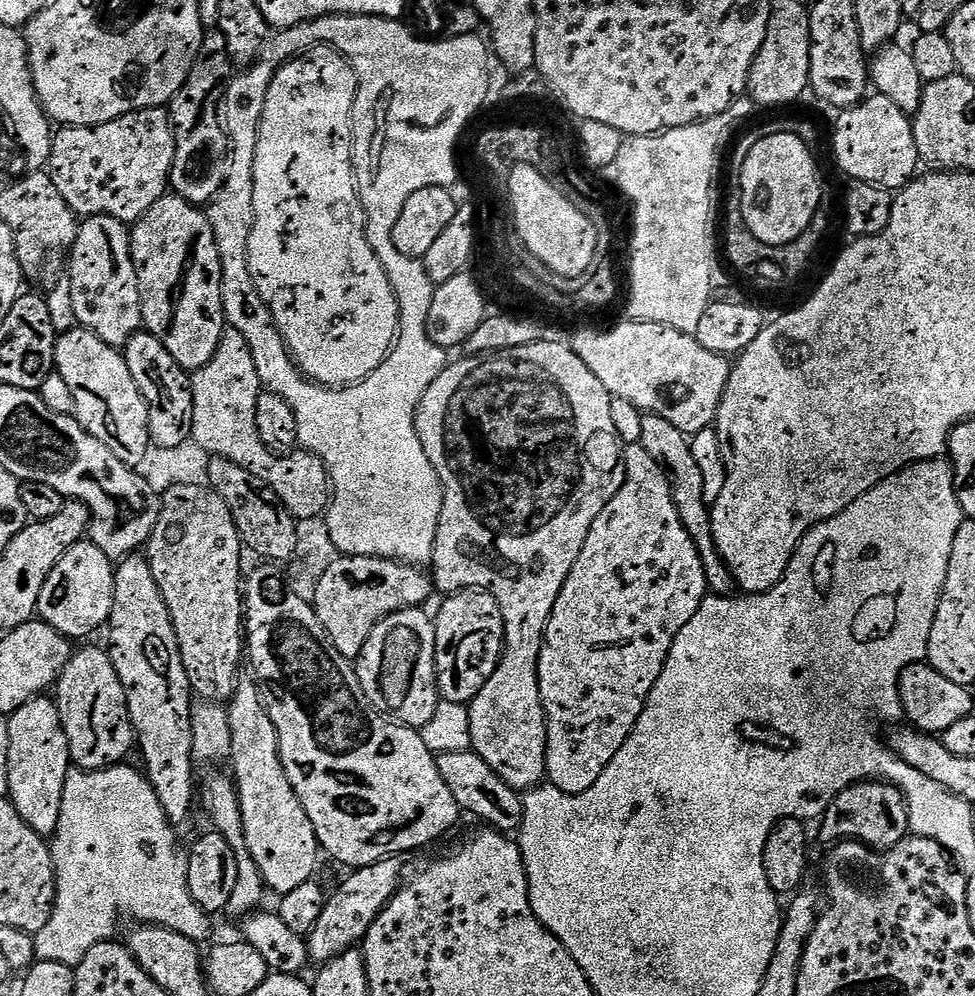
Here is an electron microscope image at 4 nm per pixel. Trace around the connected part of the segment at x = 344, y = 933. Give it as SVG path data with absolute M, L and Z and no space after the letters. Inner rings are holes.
M389 856L387 860L379 860L365 868L349 871L348 877L333 892L331 889L318 918L318 926L314 926L314 930L306 937L308 959L313 965L329 964L342 953L353 951L363 941L378 914L382 914L384 907L396 897L402 887L405 879L402 861L400 856Z

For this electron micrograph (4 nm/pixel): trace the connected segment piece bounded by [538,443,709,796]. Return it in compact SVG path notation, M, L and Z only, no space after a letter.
M639 443L627 445L624 450L624 485L622 490L618 490L618 494L614 494L614 498L610 498L610 502L606 502L606 510L602 510L602 514L598 514L598 518L594 518L594 526L590 526L590 534L586 534L582 554L578 554L578 562L574 562L574 570L570 570L570 578L566 578L566 582L562 586L562 594L558 594L558 602L554 602L554 610L550 614L550 622L544 631L544 641L538 658L538 686L540 687L540 697L544 703L544 717L548 719L548 745L546 746L546 766L548 770L546 776L555 788L564 792L564 795L582 794L586 790L590 790L590 786L594 786L594 782L598 782L598 778L602 778L602 770L606 770L606 766L610 766L610 758L614 758L614 754L618 754L618 750L622 750L626 738L630 738L630 734L646 706L650 690L654 690L654 682L658 682L658 678L666 666L666 658L670 654L670 646L674 646L674 638L678 638L678 630L682 630L682 626L686 626L686 622L690 622L690 618L694 618L698 606L702 606L702 602L707 595L709 595L709 590L706 582L706 570L702 566L702 558L698 554L690 534L686 534L686 526L682 526L682 518L678 518L678 510L674 506L674 498L672 497L672 487L667 474L664 472L664 467L658 462L654 462L654 458L650 458L650 454L646 454L646 450Z

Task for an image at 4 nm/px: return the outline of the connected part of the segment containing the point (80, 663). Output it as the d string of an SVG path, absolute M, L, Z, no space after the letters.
M100 648L73 651L70 662L54 685L54 699L77 769L102 772L123 765L127 761L124 759L134 752L136 731L126 706L126 690L122 678L118 678L118 670L114 670L111 655L105 649L104 652Z

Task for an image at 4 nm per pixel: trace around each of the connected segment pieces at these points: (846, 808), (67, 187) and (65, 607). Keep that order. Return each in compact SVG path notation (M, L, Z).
M866 780L842 790L842 794L830 802L819 824L820 836L827 842L856 840L877 850L892 848L909 835L908 803L899 788L892 784L882 780Z
M167 107L139 108L137 112L95 126L61 127L53 135L46 171L54 186L58 186L58 194L66 198L66 206L70 206L77 217L109 216L131 226L169 191L168 179L174 166L175 149L176 139Z
M85 538L70 546L66 554L50 570L50 578L46 578L46 586L42 586L42 594L36 607L39 619L45 624L54 626L63 636L73 642L79 642L83 636L96 632L107 625L112 618L114 606L114 586L116 585L116 569L114 562L91 539Z

